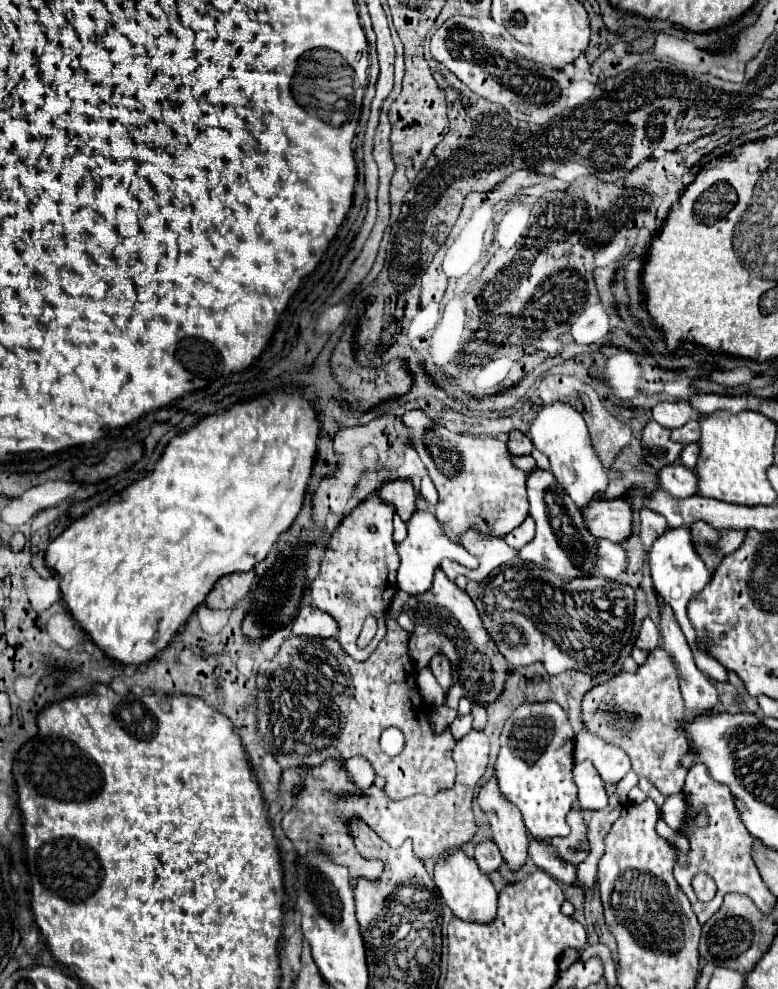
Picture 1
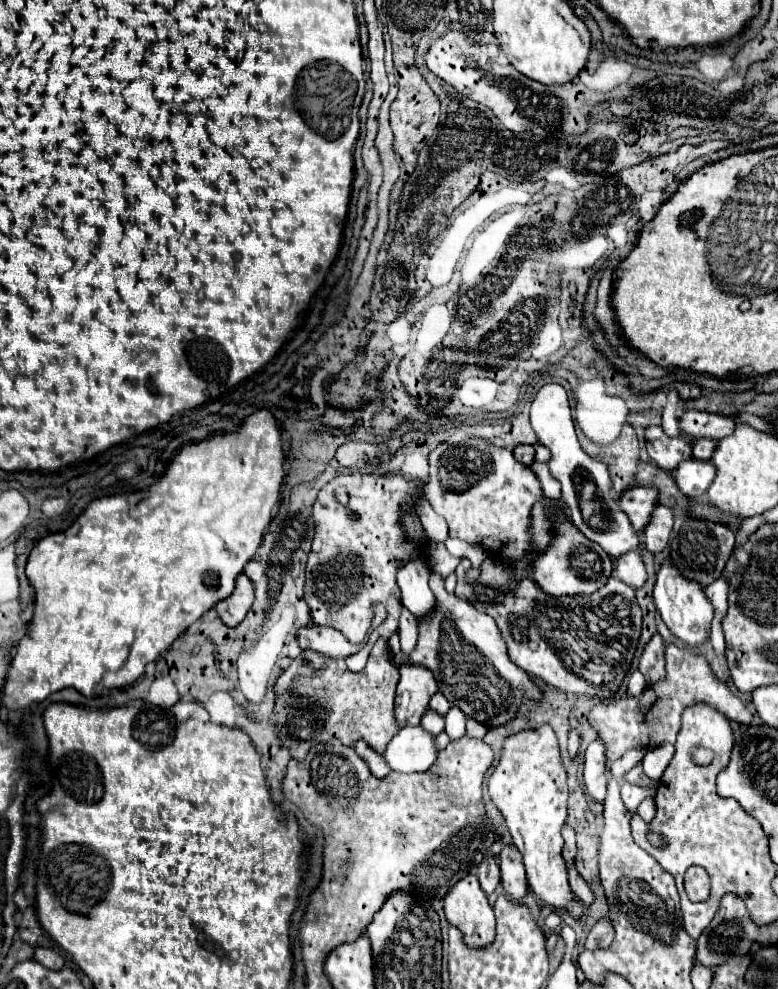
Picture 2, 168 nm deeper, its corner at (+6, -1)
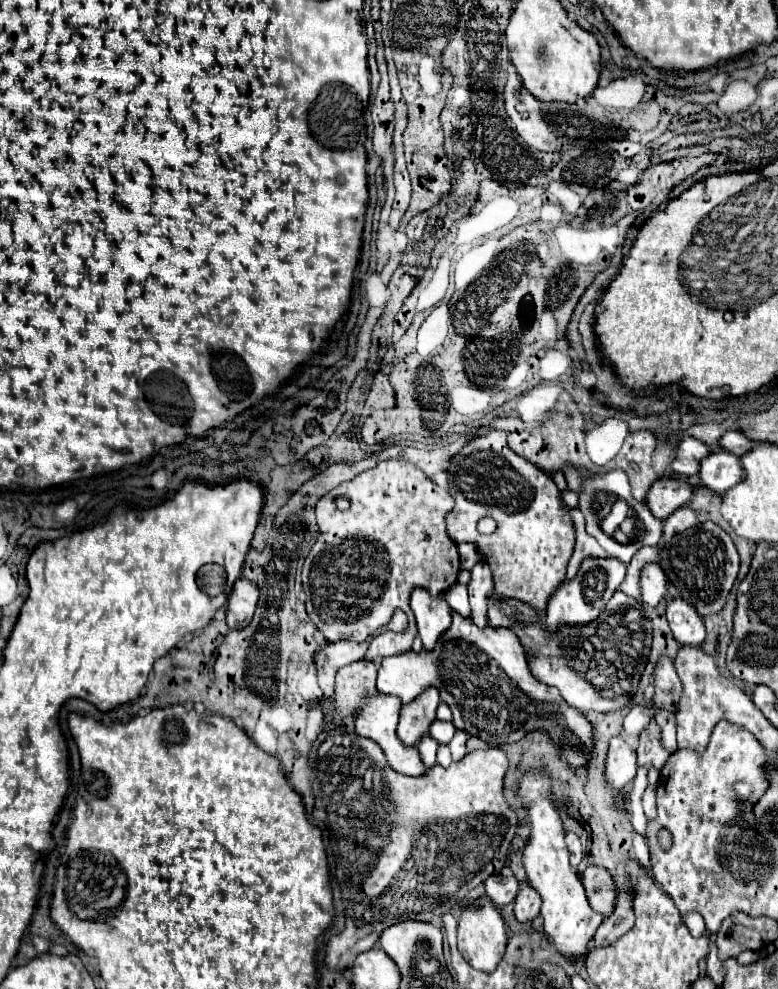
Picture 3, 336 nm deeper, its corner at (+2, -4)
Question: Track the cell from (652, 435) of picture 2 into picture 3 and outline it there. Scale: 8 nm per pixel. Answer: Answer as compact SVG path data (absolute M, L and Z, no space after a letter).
M685 438L675 446L675 458L671 462L671 470L681 476L695 476L699 472L699 462L709 454L709 448L695 440Z

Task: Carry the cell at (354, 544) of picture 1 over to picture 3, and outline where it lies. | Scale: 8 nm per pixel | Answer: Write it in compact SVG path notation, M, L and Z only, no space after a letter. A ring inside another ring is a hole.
M407 460L379 462L373 470L361 472L353 480L335 486L317 502L315 514L319 540L315 542L303 564L303 590L307 594L307 614L329 642L365 642L369 634L389 624L395 608L401 608L409 618L409 626L405 628L405 632L401 632L401 652L411 650L413 638L417 634L415 618L409 608L411 590L415 586L421 586L437 596L449 590L459 574L457 544L445 530L445 514L451 508L453 498L449 496L449 492L439 488L415 464ZM337 496L347 496L351 500L351 508L337 510L333 504Z

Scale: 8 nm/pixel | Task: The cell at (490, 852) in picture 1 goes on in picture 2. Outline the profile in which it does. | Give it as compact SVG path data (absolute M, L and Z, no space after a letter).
M487 857L481 865L479 865L479 871L477 871L477 879L481 883L481 889L491 895L495 891L495 887L499 885L501 881L501 871L499 871L499 865L493 857Z

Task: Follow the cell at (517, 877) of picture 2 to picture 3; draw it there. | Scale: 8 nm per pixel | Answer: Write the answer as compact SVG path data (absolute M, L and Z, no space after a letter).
M521 882L519 894L517 894L515 902L513 902L515 918L519 922L531 922L539 914L539 908L541 908L539 892L529 882Z

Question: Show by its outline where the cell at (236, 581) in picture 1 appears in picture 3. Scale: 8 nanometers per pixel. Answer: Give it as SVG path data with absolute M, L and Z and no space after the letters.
M239 578L235 582L227 602L227 626L231 630L245 628L251 622L257 606L257 598L259 598L259 590L255 584L251 584L245 578Z

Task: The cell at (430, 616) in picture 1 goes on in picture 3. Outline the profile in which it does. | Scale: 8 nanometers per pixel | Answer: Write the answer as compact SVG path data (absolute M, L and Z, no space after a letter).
M453 612L453 622L449 630L443 632L433 650L421 650L421 652L409 650L397 656L383 658L377 678L379 692L397 696L403 704L407 704L411 702L411 698L419 696L419 692L423 692L427 686L435 686L441 694L441 700L451 706L455 728L479 736L491 746L517 742L531 730L547 730L547 734L561 748L561 758L571 766L583 766L587 762L589 752L593 750L593 728L587 722L587 718L583 718L567 702L563 702L559 690L533 678L519 638L507 628L493 628L493 626L477 628L471 622L471 618Z

